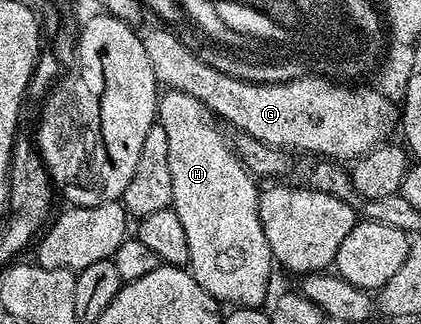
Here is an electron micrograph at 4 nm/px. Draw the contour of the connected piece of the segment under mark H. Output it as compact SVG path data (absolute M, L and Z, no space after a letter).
M162 91L157 101L157 120L167 130L172 210L179 214L179 222L183 222L187 233L188 271L219 302L243 308L262 307L275 261L259 220L258 181L237 155L234 145L230 141L228 144L224 134L213 125L214 117L203 102L183 92Z

